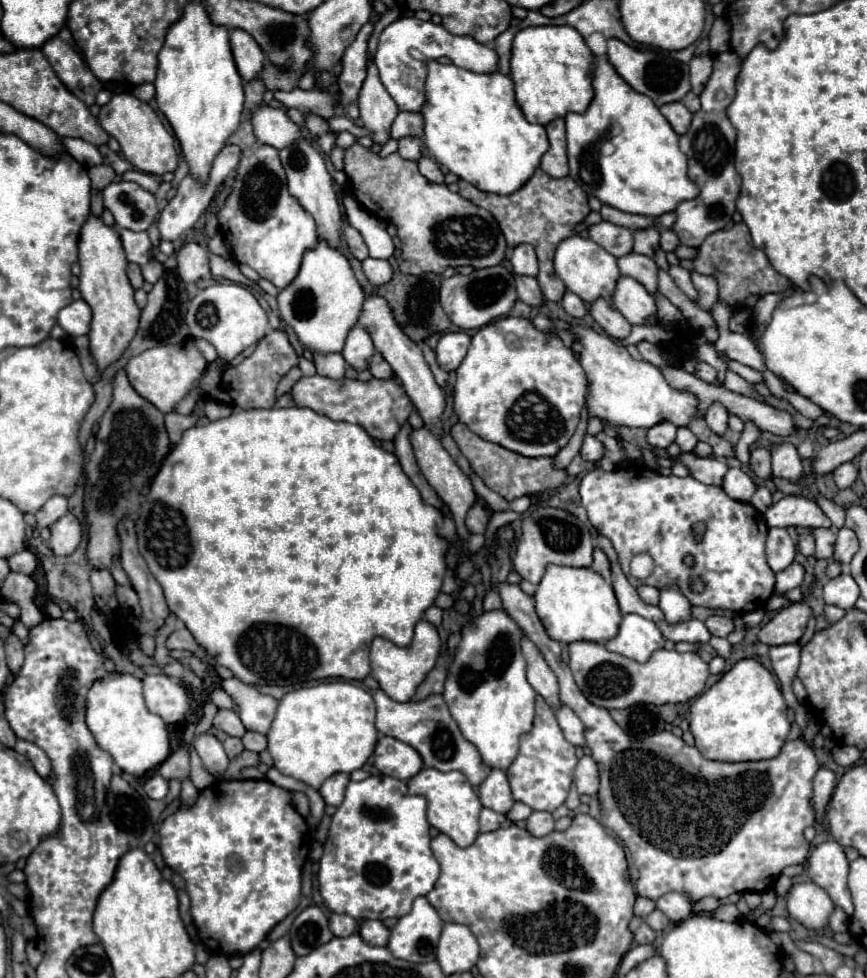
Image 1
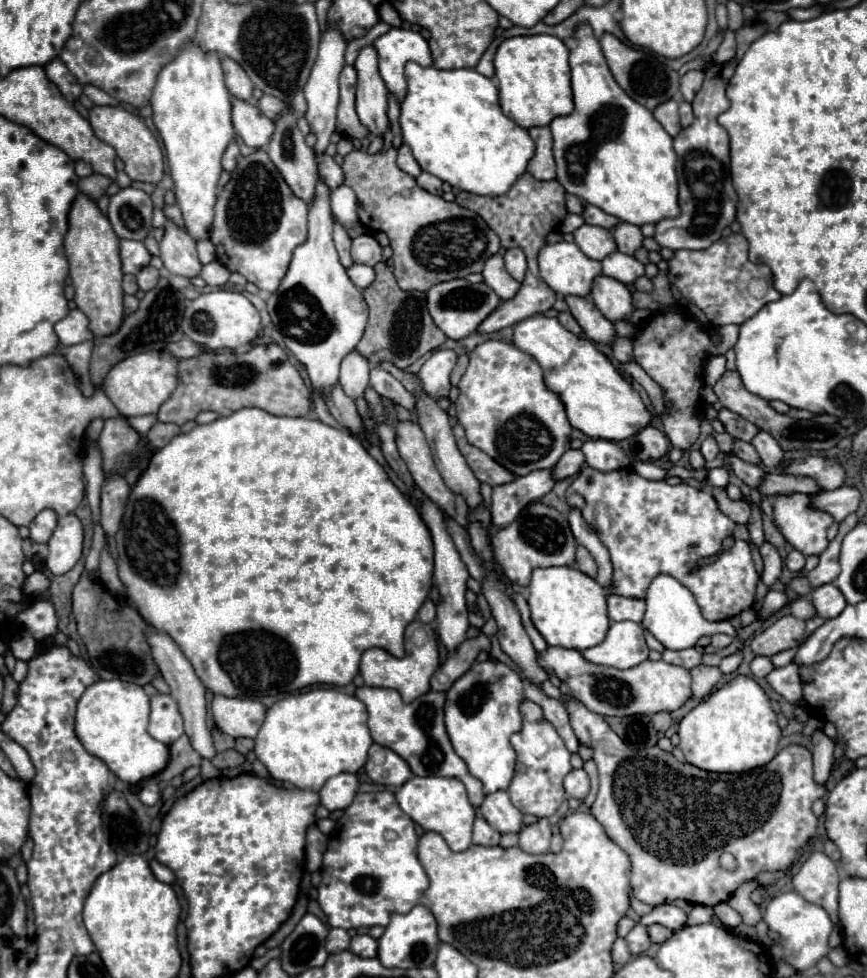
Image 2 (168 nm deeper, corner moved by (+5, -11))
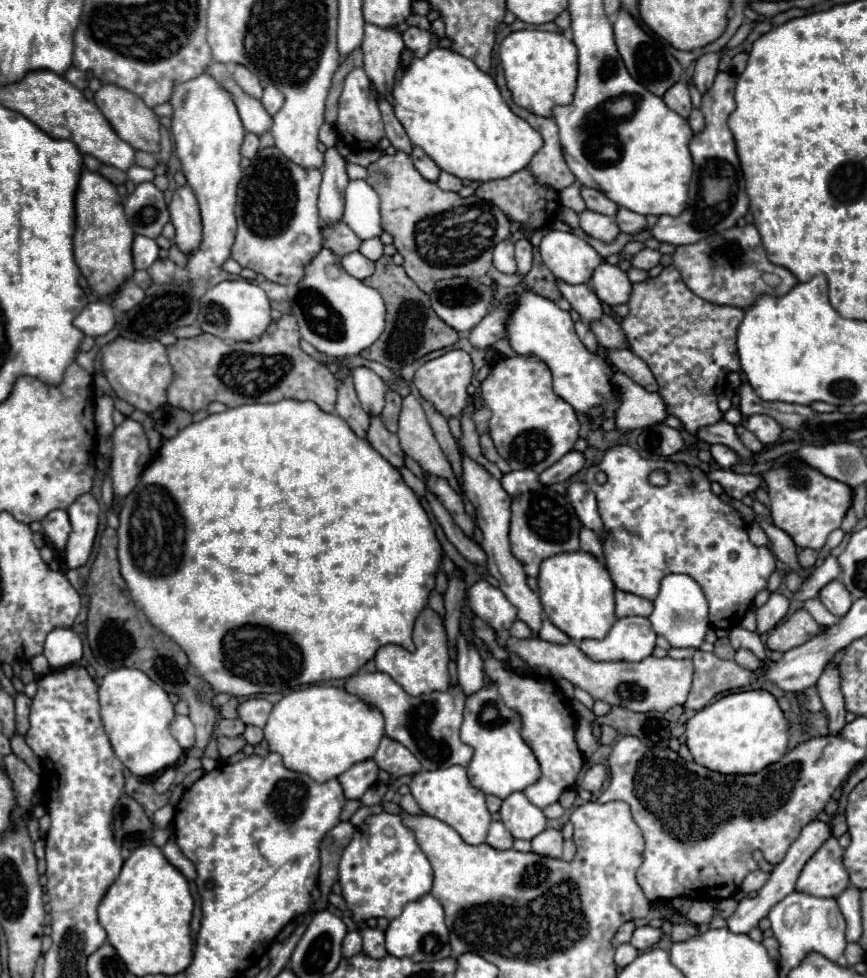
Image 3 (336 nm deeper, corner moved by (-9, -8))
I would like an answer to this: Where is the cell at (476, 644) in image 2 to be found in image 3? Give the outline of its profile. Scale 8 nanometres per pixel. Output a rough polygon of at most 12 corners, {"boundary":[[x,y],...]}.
{"boundary":[[508,638],[538,676],[632,712],[684,704],[690,660],[594,662],[576,642]]}

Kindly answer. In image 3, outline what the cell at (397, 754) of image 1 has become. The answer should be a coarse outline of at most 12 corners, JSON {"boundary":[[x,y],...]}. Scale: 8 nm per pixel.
{"boundary":[[386,736],[374,762],[392,778],[420,772],[408,748]]}

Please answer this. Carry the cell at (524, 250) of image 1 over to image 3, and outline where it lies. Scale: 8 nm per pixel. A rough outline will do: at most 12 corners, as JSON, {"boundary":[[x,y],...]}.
{"boundary":[[516,242],[518,274],[528,274],[532,268],[532,244]]}

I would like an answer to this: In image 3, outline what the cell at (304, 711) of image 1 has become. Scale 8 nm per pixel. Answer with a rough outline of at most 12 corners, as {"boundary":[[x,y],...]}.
{"boundary":[[344,688],[286,694],[270,752],[316,782],[370,760],[384,716]]}

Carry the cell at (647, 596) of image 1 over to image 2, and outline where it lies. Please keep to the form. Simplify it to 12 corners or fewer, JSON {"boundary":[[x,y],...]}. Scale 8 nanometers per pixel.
{"boundary":[[608,595],[610,621],[644,617],[644,599]]}

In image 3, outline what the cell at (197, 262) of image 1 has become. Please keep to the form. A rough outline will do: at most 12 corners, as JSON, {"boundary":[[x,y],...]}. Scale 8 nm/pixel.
{"boundary":[[188,186],[168,206],[174,244],[190,256],[202,242],[200,210]]}

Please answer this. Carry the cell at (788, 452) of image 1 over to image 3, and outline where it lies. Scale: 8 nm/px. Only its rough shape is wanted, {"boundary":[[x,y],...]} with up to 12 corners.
{"boundary":[[750,416],[744,426],[762,444],[776,444],[782,428],[770,416]]}

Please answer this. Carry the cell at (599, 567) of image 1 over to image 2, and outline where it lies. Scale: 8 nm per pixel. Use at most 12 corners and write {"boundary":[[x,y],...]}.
{"boundary":[[576,547],[576,565],[582,573],[596,577],[596,563],[588,549]]}

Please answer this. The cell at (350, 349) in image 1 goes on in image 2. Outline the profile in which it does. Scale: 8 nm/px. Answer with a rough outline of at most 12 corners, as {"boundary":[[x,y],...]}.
{"boundary":[[358,351],[344,357],[340,387],[350,399],[364,395],[370,363]]}

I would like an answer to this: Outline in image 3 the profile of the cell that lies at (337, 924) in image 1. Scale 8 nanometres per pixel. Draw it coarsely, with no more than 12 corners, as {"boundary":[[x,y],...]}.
{"boundary":[[358,930],[348,932],[342,942],[342,956],[362,952],[362,936]]}

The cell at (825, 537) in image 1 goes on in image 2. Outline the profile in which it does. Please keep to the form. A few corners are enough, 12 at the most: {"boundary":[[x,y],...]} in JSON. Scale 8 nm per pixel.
{"boundary":[[774,495],[774,523],[804,555],[820,555],[832,515],[814,495]]}

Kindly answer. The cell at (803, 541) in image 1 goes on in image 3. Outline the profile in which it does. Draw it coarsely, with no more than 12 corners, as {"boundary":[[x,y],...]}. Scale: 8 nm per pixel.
{"boundary":[[804,548],[798,554],[802,568],[814,568],[818,552]]}

